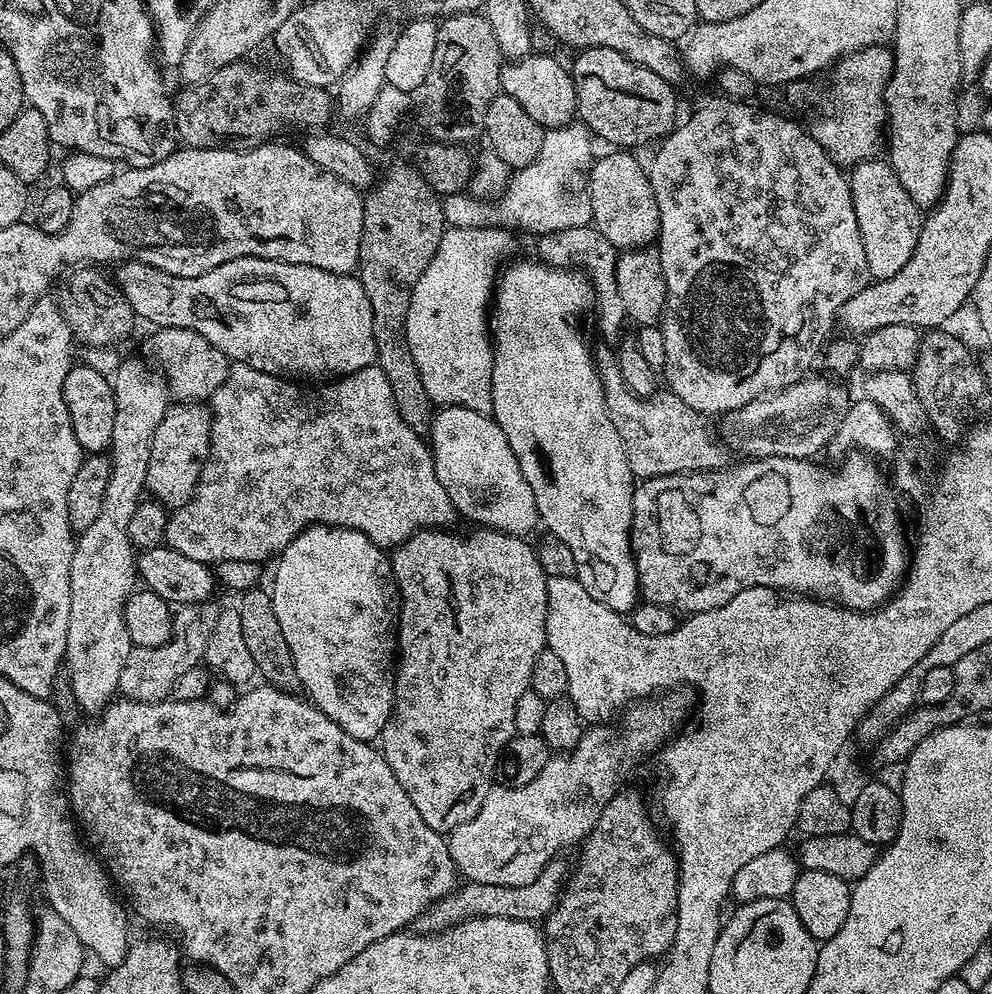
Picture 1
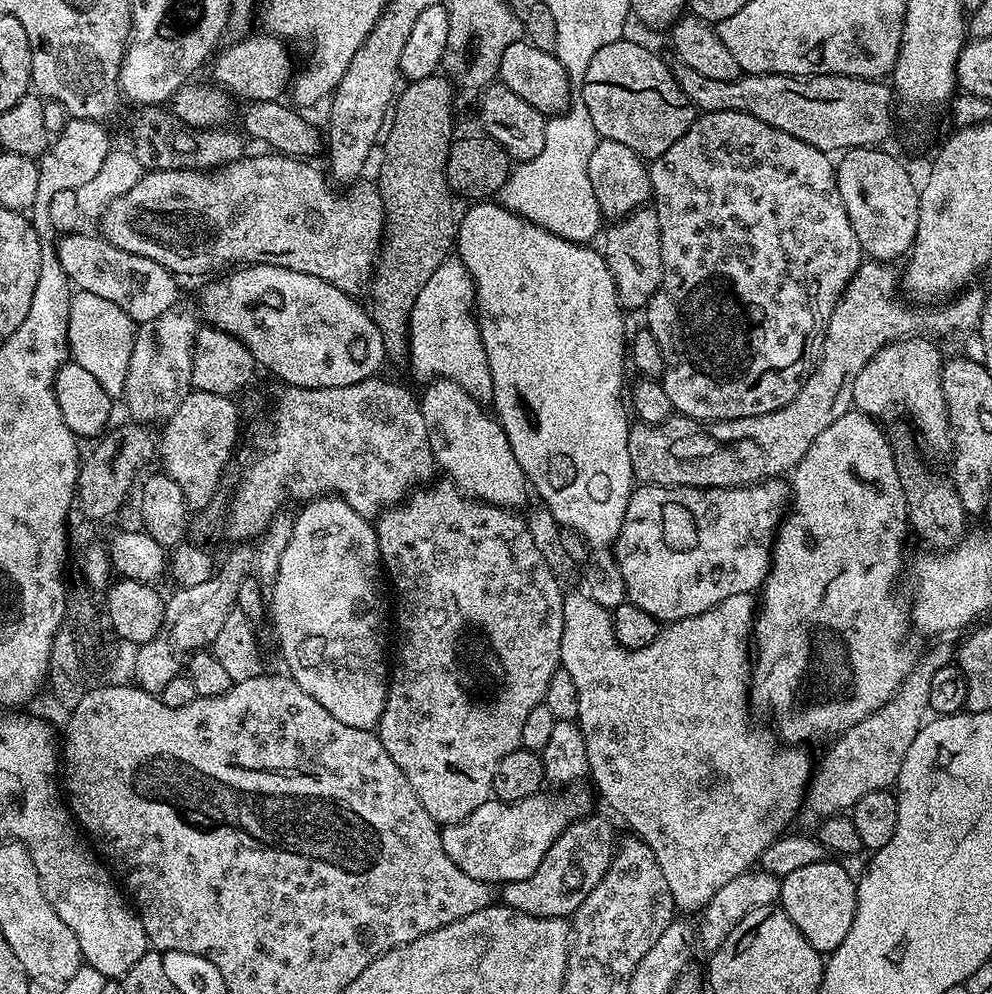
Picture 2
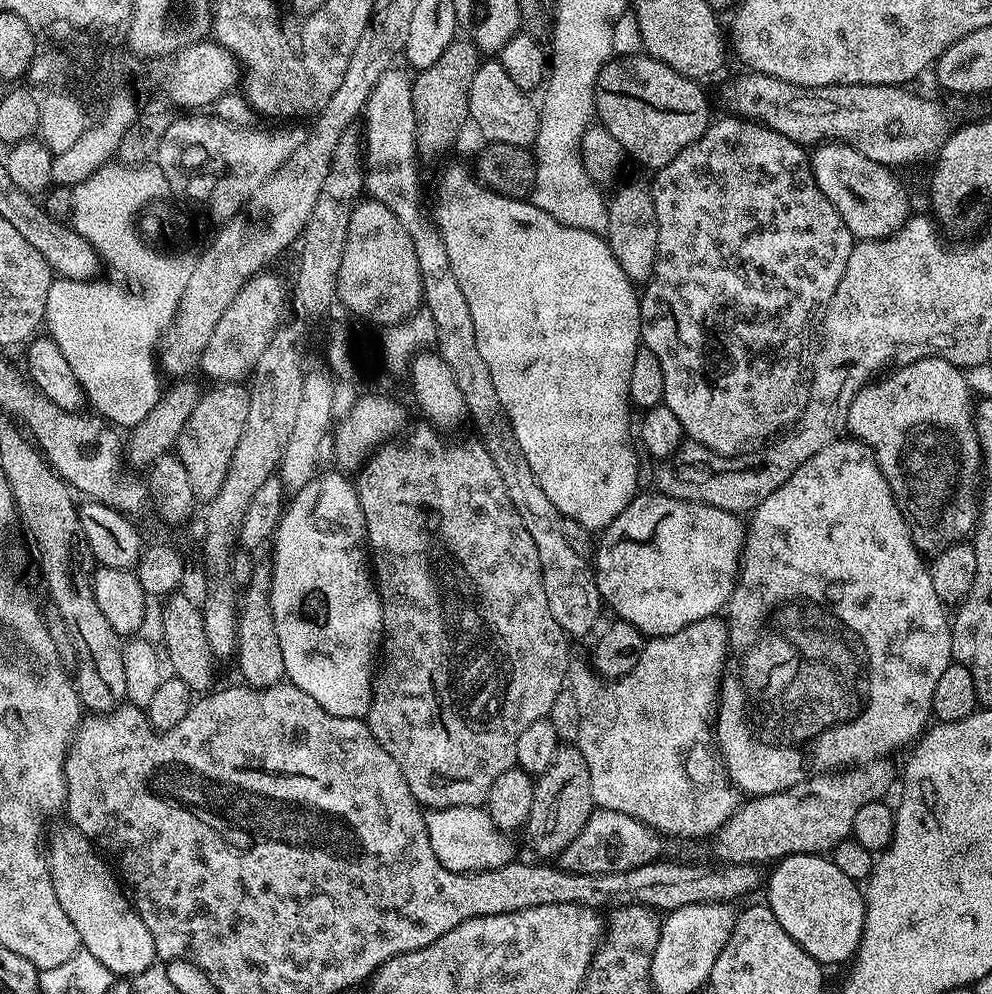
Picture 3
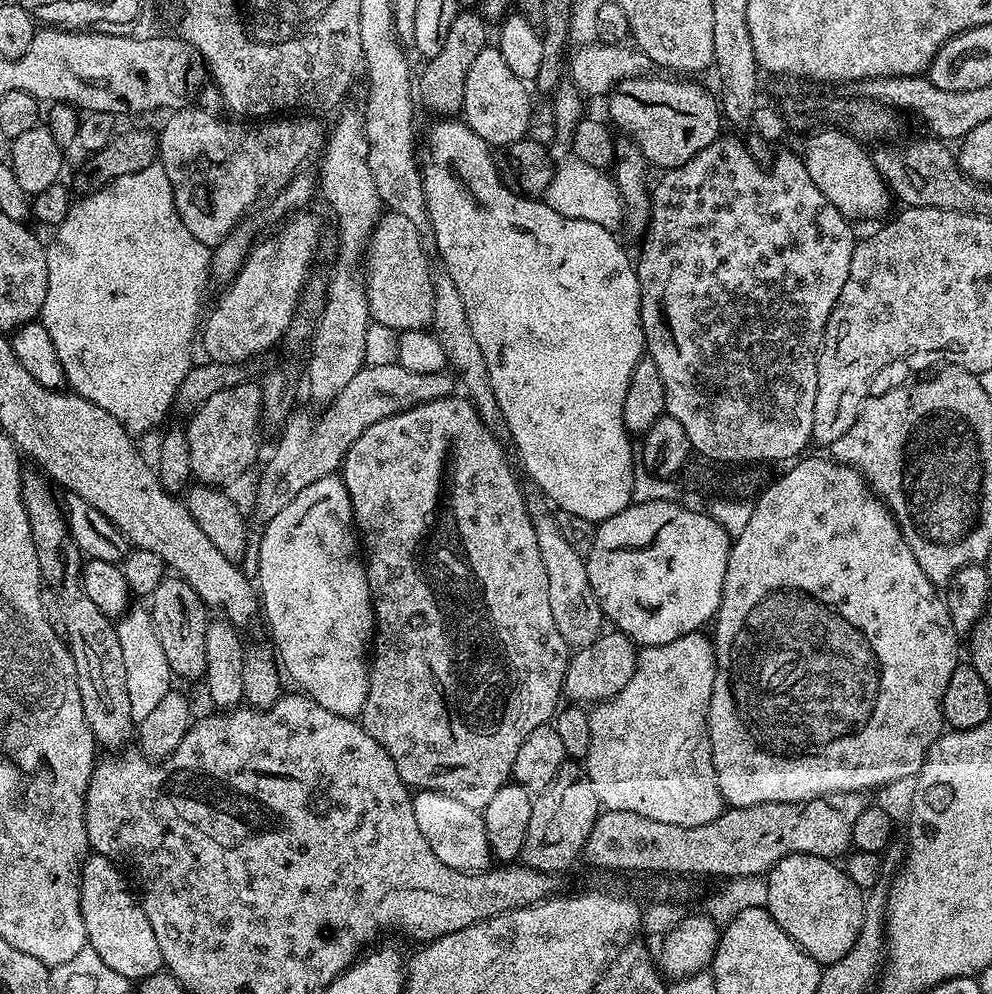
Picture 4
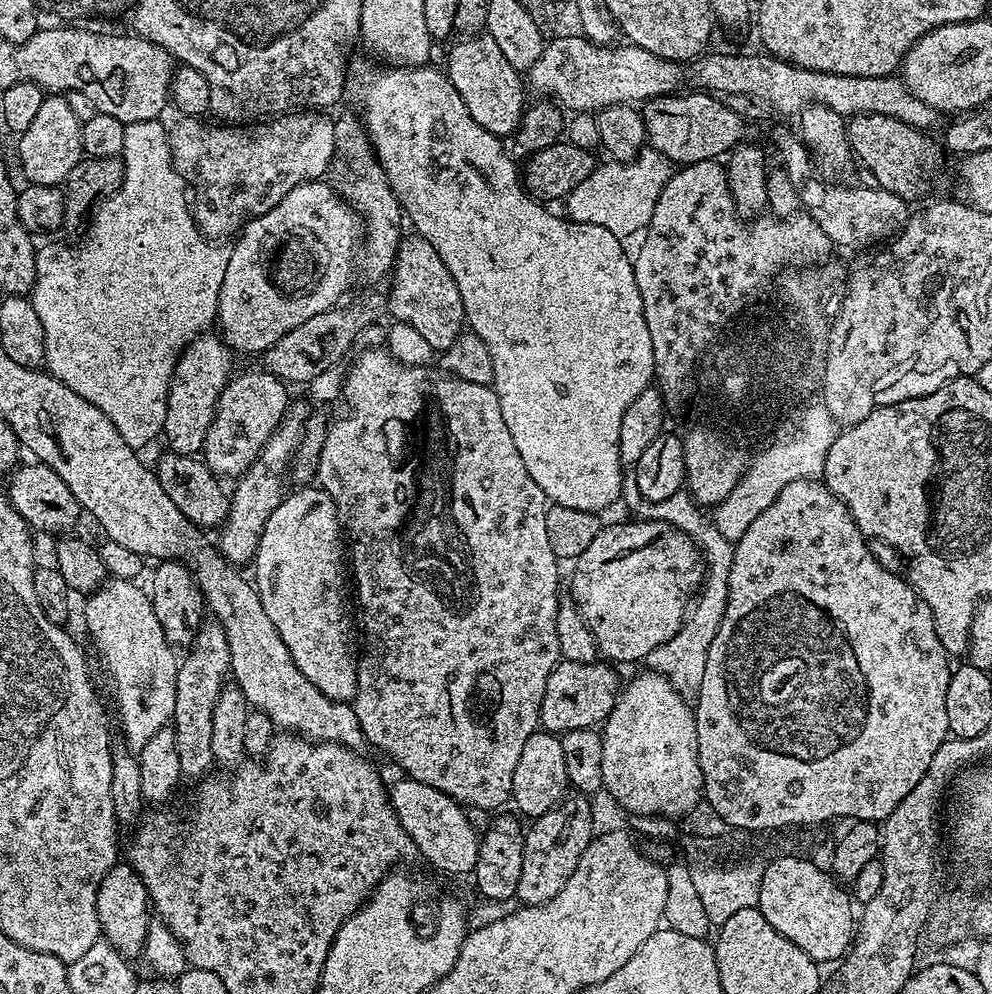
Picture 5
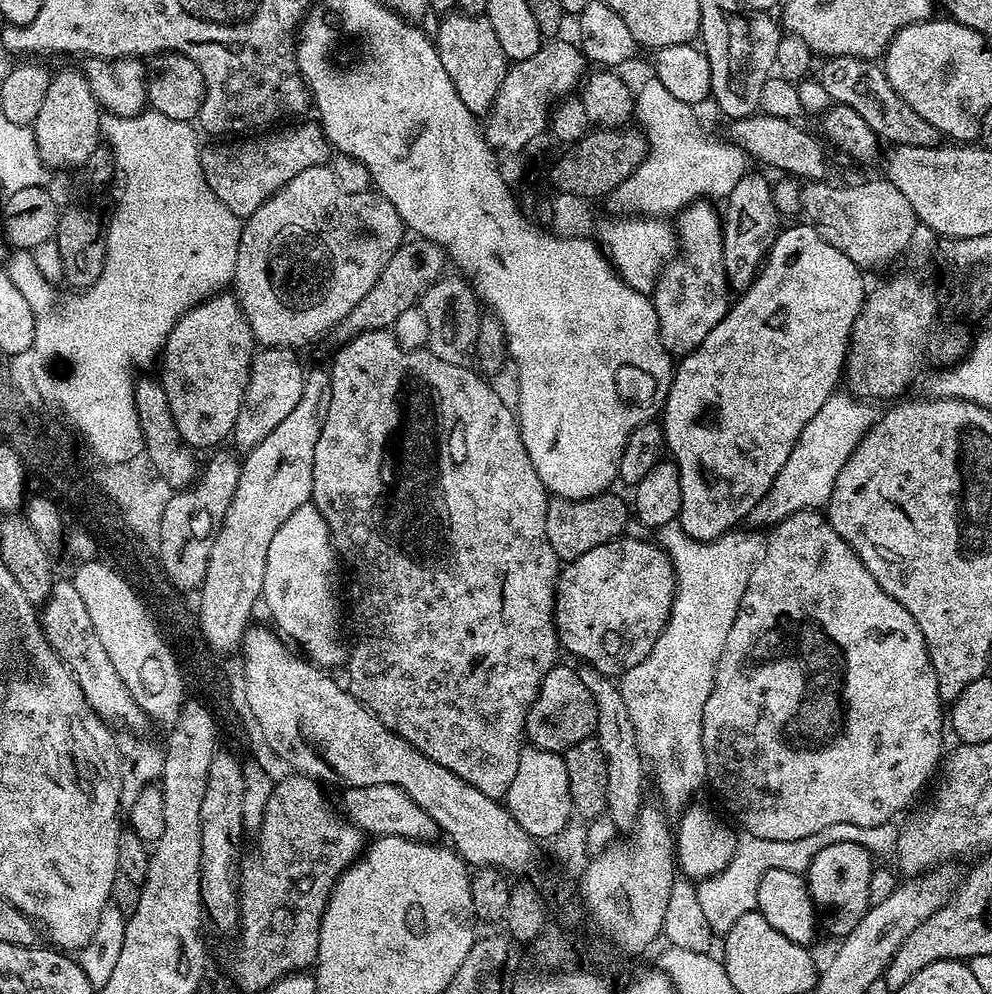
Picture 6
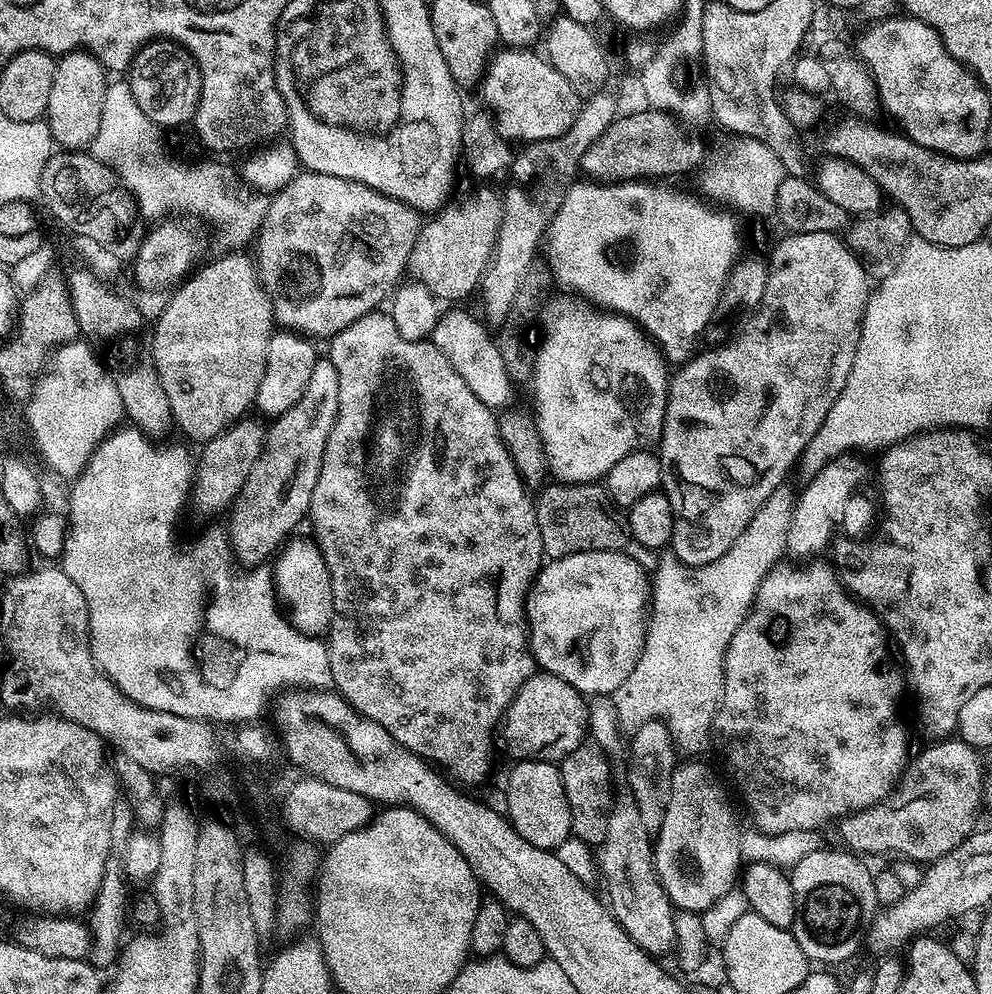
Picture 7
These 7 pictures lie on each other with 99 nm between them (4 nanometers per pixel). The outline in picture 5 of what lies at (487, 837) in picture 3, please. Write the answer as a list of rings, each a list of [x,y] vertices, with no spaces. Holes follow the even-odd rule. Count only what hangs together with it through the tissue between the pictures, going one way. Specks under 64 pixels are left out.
[[[407,778],[399,779],[390,784],[392,809],[402,830],[406,830],[406,834],[410,834],[410,838],[416,844],[416,852],[424,855],[440,872],[449,872],[452,876],[460,876],[463,872],[471,873],[480,857],[480,836],[478,828],[476,832],[475,826],[468,821],[467,814],[469,815],[469,813],[442,790],[438,790],[434,786],[426,786],[426,782]]]

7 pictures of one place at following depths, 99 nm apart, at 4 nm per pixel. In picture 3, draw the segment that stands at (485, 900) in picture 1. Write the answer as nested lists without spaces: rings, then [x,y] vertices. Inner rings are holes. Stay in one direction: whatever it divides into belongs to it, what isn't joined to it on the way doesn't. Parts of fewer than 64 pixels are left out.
[[[593,807],[590,818],[586,818],[586,826],[582,826],[582,830],[578,830],[578,836],[560,852],[558,864],[565,872],[591,876],[629,872],[661,859],[660,843],[662,837],[659,832],[630,818],[630,814],[618,814],[618,810]]]

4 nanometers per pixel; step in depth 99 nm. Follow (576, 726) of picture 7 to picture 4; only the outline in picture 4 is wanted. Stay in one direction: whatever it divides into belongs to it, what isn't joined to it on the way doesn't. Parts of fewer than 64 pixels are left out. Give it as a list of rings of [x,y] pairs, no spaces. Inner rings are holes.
[[[615,630],[601,632],[596,641],[571,653],[564,675],[563,695],[580,706],[595,706],[601,700],[614,698],[614,694],[634,678],[637,655],[637,645],[629,636]]]

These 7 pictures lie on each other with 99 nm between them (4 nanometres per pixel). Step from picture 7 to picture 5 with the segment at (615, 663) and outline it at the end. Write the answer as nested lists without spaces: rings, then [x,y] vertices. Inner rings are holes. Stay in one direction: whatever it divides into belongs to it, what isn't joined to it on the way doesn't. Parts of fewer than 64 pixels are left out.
[[[639,518],[629,520],[629,524],[612,524],[609,528],[608,525],[601,527],[600,532],[590,546],[587,546],[586,550],[574,560],[576,573],[572,576],[572,592],[570,592],[571,599],[575,600],[576,605],[579,606],[585,622],[588,623],[588,628],[596,639],[599,655],[612,662],[621,660],[624,664],[632,664],[635,660],[643,661],[655,648],[662,646],[670,638],[674,638],[674,634],[678,634],[678,630],[685,622],[685,617],[689,614],[690,605],[693,603],[697,593],[700,592],[705,578],[704,557],[701,555],[700,549],[696,547],[695,542],[686,533],[674,527],[674,525],[668,525],[664,521],[642,520]]]

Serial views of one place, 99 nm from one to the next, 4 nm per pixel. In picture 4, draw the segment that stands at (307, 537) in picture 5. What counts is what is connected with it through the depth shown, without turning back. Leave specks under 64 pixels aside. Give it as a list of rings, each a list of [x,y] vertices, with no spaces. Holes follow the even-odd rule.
[[[333,474],[318,478],[318,482],[310,482],[310,486],[306,486],[306,490],[302,490],[302,494],[298,494],[298,498],[294,498],[294,502],[282,506],[282,510],[278,510],[278,514],[274,514],[274,518],[270,518],[270,522],[263,525],[262,531],[264,533],[260,536],[260,561],[256,564],[257,570],[260,571],[258,600],[262,605],[262,616],[268,619],[268,624],[272,627],[272,640],[276,643],[274,652],[282,665],[283,671],[286,676],[286,671],[288,671],[289,678],[300,687],[297,689],[303,695],[309,696],[314,702],[318,702],[318,706],[322,706],[339,716],[359,717],[364,711],[364,703],[368,693],[370,664],[366,657],[369,655],[370,645],[374,639],[376,616],[372,612],[372,591],[368,585],[368,569],[362,559],[361,549],[358,547],[358,532],[352,519],[350,494],[346,490],[343,479],[339,475]]]

